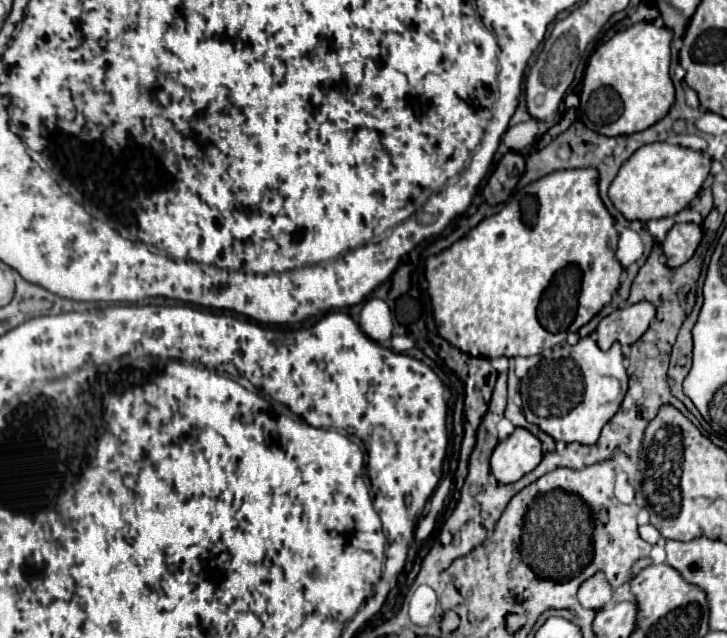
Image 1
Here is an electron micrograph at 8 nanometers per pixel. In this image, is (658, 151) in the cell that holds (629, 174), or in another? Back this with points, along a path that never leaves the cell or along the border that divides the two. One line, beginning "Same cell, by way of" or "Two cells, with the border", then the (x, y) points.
Same cell, by way of (640, 161)

